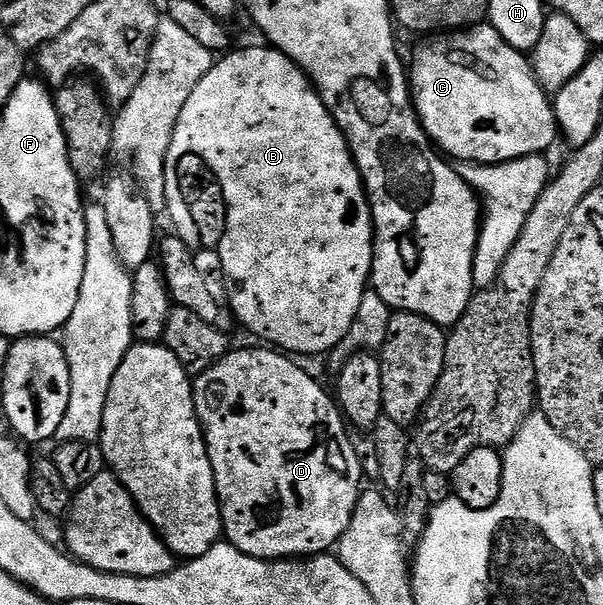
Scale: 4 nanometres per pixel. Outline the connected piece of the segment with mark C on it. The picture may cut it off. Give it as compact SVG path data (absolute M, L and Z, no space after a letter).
M490 23L477 24L470 28L462 28L458 31L448 32L446 35L436 36L434 39L436 39L436 41L431 41L428 45L423 45L416 51L415 62L410 62L409 65L409 80L423 129L427 132L428 138L430 138L448 158L456 157L456 159L451 159L459 163L470 163L473 165L503 165L506 161L516 161L522 157L546 154L548 152L546 149L549 148L555 140L560 140L561 128L558 118L555 117L555 107L552 98L549 96L547 90L543 88L543 84L536 79L535 71L531 68L530 60L528 60L522 52L510 46L495 30L494 26Z

